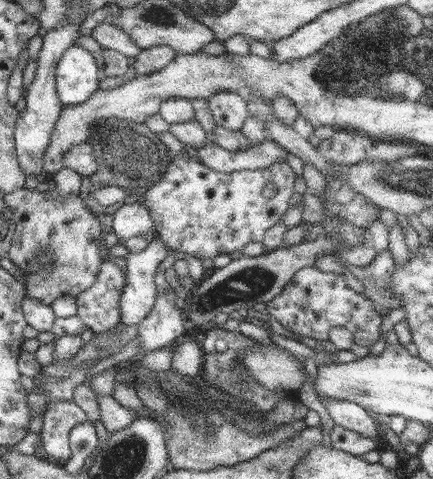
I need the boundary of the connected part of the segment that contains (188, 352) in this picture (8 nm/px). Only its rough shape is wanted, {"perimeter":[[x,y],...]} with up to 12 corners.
{"perimeter":[[189,336],[173,344],[170,369],[197,378],[203,354]]}

